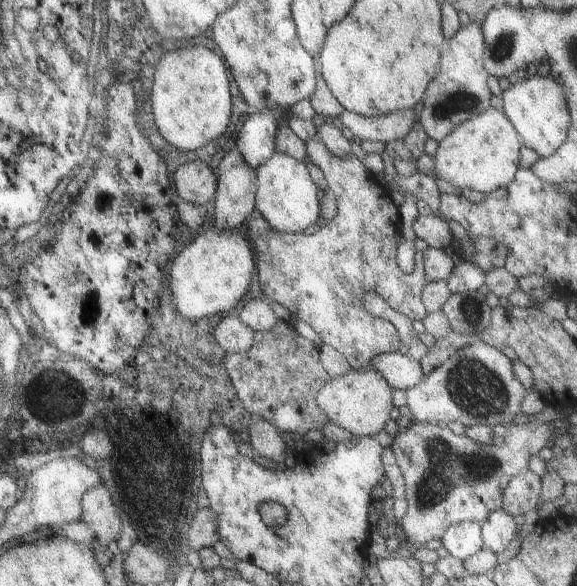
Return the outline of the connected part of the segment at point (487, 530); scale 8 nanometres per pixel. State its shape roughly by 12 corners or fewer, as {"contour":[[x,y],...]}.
{"contour":[[502,509],[481,522],[482,547],[499,556],[518,529]]}

